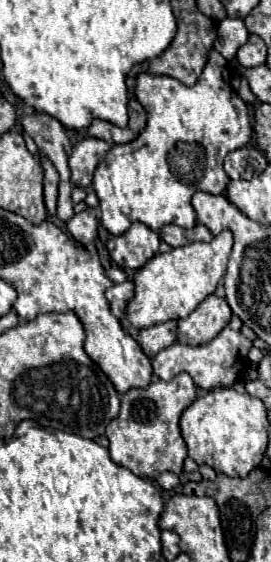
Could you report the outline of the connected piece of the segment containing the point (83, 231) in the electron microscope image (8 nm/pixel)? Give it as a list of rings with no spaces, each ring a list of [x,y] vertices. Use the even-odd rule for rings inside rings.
[[[85,209],[83,213],[77,213],[71,217],[71,221],[67,221],[67,231],[75,241],[87,245],[97,237],[97,223],[97,209]]]

